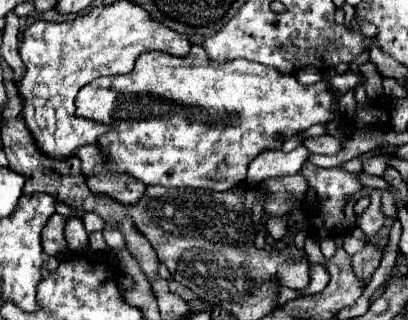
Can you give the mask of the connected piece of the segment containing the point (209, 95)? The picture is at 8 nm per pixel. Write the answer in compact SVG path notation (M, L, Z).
M193 45L187 57L175 57L159 51L143 53L143 57L137 57L131 73L119 77L99 77L87 83L79 91L75 105L77 115L109 123L113 127L109 135L99 139L101 151L109 157L107 167L111 171L129 173L145 185L229 191L239 181L245 181L247 167L259 153L267 149L281 149L283 143L295 133L337 117L333 93L327 85L333 85L333 89L343 95L347 89L355 89L359 81L361 77L349 71L347 75L335 75L329 81L305 87L297 83L295 75L277 73L277 69L267 65L245 59L233 59L227 63L211 61L203 47Z

